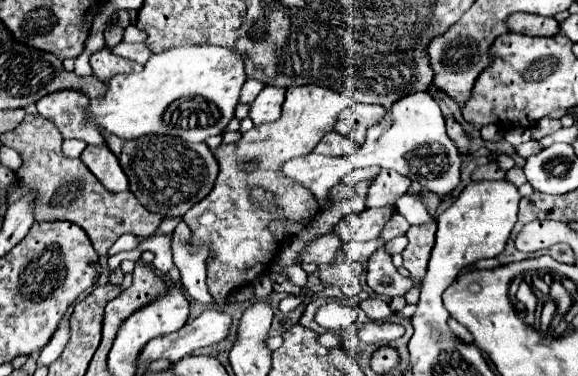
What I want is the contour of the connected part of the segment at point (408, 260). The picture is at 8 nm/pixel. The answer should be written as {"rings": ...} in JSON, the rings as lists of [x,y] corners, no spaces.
{"rings":[[[425,223],[425,225],[411,225],[409,231],[405,233],[409,245],[403,251],[403,267],[411,271],[413,277],[423,277],[427,273],[429,255],[435,243],[435,231],[437,223]]]}

